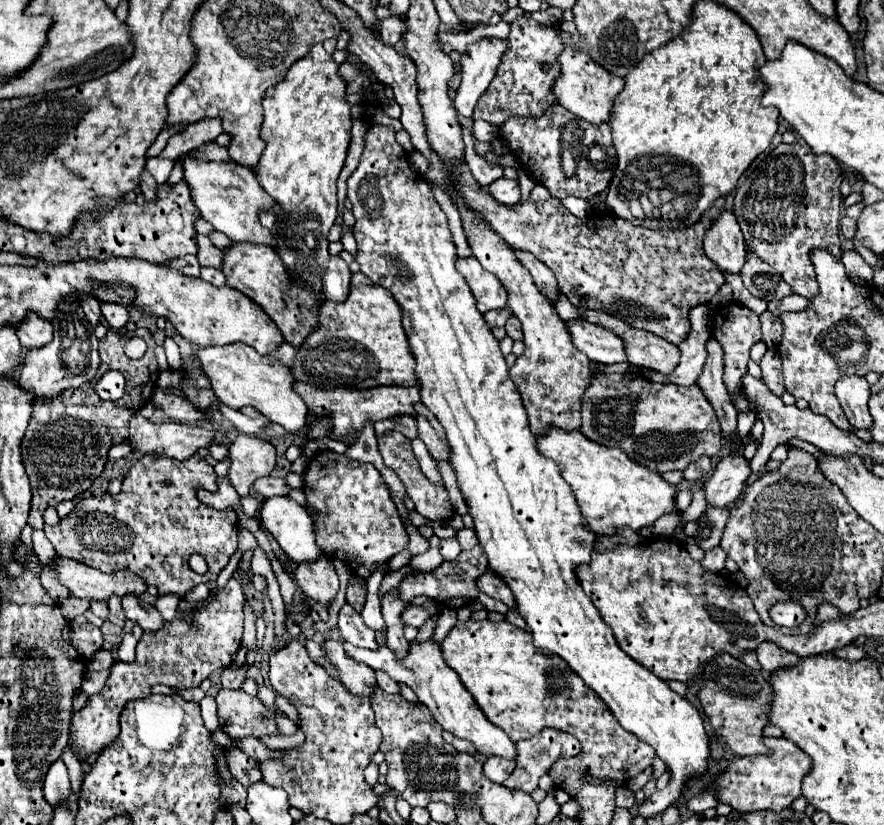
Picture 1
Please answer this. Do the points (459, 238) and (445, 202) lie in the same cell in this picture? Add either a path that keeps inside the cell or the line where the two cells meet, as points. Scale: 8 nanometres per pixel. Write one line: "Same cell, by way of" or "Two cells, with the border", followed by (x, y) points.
Same cell, by way of (453, 220)

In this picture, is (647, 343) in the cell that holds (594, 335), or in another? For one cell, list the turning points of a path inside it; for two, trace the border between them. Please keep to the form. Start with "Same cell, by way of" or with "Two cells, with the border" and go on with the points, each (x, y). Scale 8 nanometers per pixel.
Two cells, with the border (579, 317), (582, 320), (590, 321), (592, 324), (603, 326), (616, 334), (616, 336), (619, 336), (623, 342), (627, 363)

